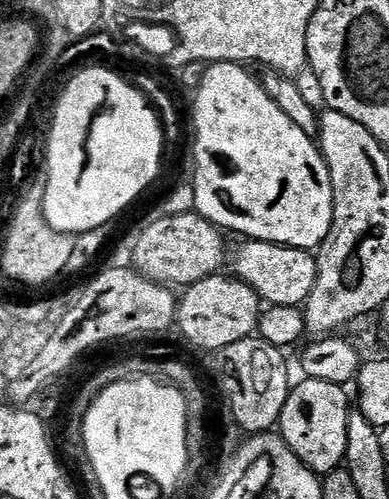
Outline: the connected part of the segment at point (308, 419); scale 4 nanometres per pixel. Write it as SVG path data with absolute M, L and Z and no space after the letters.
M302 378L300 382L298 387L296 384L290 390L287 405L283 405L279 434L303 465L310 467L314 475L324 477L345 461L351 395L340 383L307 378Z

